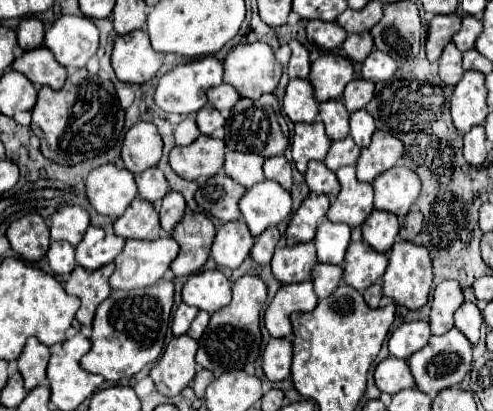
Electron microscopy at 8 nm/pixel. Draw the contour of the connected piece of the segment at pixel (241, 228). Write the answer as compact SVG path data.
M242 219L220 225L212 243L212 257L218 267L236 269L248 255L254 245L254 237L250 235L246 223Z

